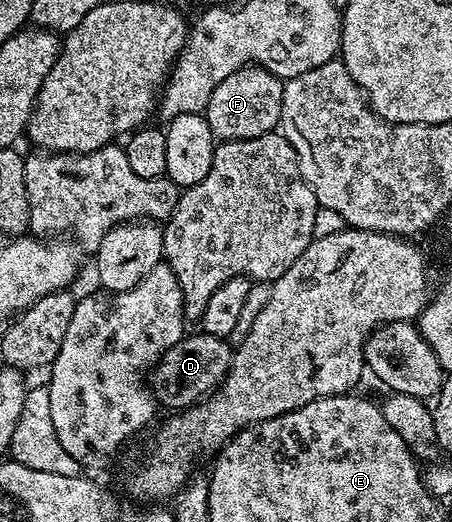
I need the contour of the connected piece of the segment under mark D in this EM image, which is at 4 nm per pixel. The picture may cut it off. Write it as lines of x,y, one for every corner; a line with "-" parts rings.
198,332
196,334
196,336
190,336
191,334
183,335
182,340
180,342
176,342
171,348
169,348
169,350
167,350
166,353
164,353
163,356
158,359
157,364
153,365
152,373
154,372
154,377
152,377
151,380
149,377
148,384
154,393
157,403
161,405
161,407
163,404
164,407
170,408
166,410
181,410
184,408
189,408
191,404
197,404
199,400
210,395
210,393
213,392
218,387
218,385
222,383
223,377
226,376
226,372
230,368
230,362
233,356
233,347
231,346
230,342
227,339
216,335
208,335
203,332

